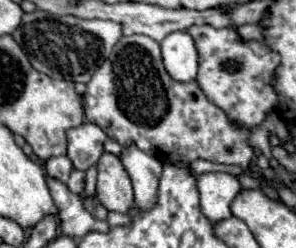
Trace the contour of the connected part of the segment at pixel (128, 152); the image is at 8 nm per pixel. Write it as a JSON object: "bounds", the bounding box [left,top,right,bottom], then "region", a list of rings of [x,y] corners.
{"bounds":[121,144,161,210],"region":[[[127,144],[121,150],[121,162],[133,182],[133,192],[135,192],[135,204],[141,210],[149,210],[155,204],[157,198],[157,184],[161,176],[161,162],[147,154],[141,152],[135,144]]]}

